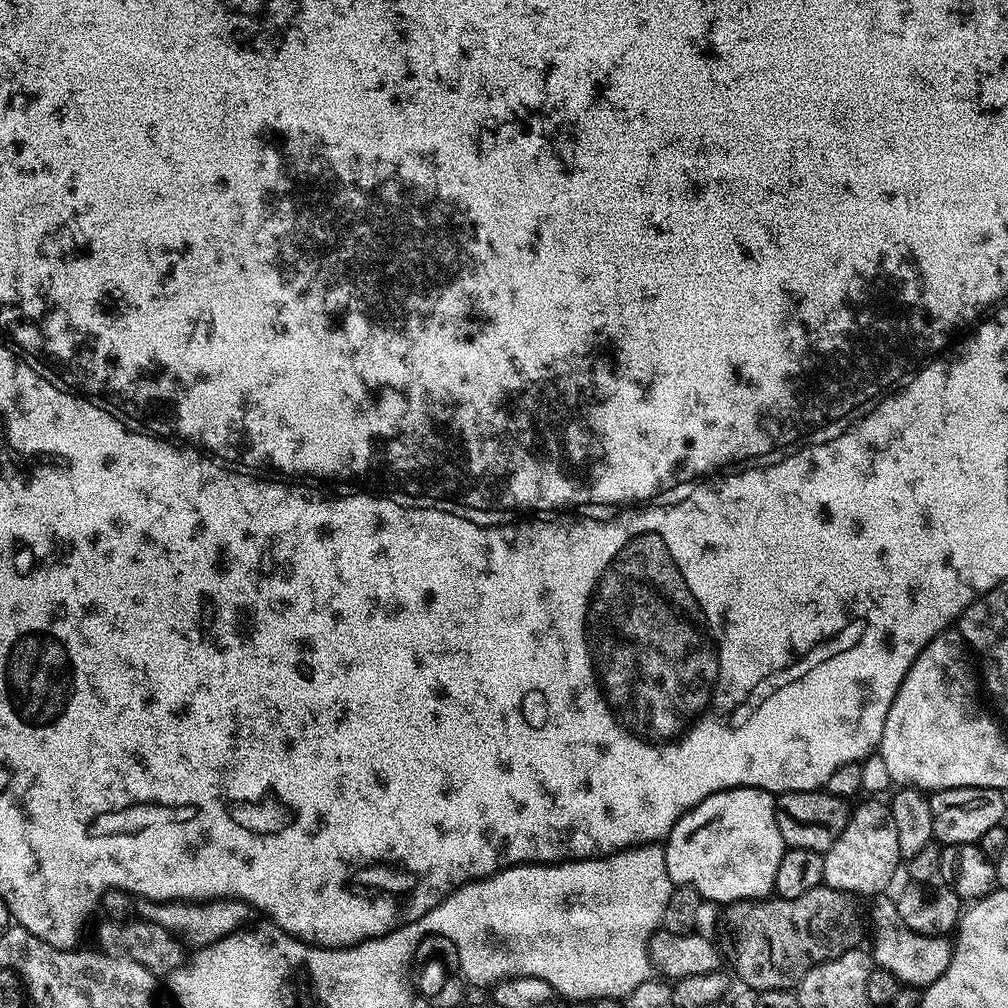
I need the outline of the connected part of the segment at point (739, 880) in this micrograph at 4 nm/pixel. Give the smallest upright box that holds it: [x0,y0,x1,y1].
[663,788,786,906]

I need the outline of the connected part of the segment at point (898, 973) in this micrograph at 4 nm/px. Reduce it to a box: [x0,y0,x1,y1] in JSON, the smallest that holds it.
[868,893,954,990]

